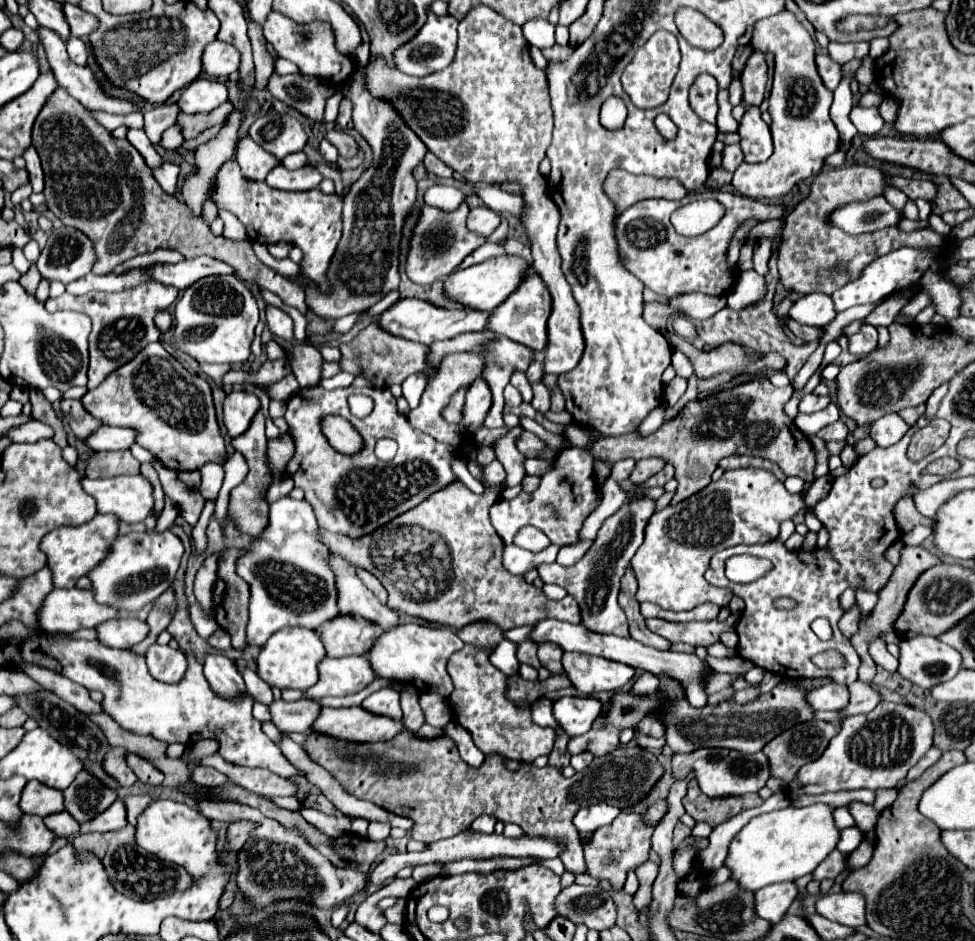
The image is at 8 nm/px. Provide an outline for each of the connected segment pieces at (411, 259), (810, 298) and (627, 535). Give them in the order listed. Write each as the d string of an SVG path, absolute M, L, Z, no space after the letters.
M461 202L455 212L445 212L435 206L421 204L421 212L413 228L409 240L409 254L405 260L405 272L415 284L433 284L437 280L443 280L463 262L465 256L469 256L475 248L487 242L485 236L479 236L467 228L467 214L469 214L467 202Z
M805 294L793 302L789 318L805 326L825 328L835 318L835 308L831 304L831 298L825 294Z
M637 498L633 502L625 502L621 510L617 510L611 518L607 518L589 548L589 552L573 566L563 568L557 562L553 564L541 564L539 566L539 578L545 584L557 584L565 588L579 604L581 608L581 624L587 626L591 632L597 634L615 634L629 638L629 626L627 618L617 602L619 594L619 578L625 574L625 568L629 566L629 560L637 552L637 548L643 542L645 526L655 510L655 502L647 498Z

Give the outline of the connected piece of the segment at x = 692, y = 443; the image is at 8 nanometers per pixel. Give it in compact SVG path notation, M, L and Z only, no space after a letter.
M767 376L753 378L731 390L721 390L707 398L687 402L675 418L667 420L649 436L633 432L617 438L601 438L593 444L591 454L599 460L611 460L613 464L623 458L663 458L675 468L675 480L679 482L671 504L679 504L703 490L711 482L711 474L715 472L719 460L737 454L771 460L783 470L783 474L801 476L803 480L811 482L815 480L815 452L807 436L795 430L793 422L783 412L783 404L791 398L791 394L791 386L777 388Z

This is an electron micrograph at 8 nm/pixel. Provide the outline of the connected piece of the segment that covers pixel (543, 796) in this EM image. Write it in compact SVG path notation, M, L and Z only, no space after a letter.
M401 730L393 740L387 742L375 742L371 746L355 746L349 742L335 742L335 738L319 738L317 734L307 734L307 754L311 760L321 764L325 770L331 772L331 776L347 790L349 794L369 800L387 812L395 812L399 816L407 816L413 820L413 840L421 842L437 842L439 838L451 838L471 826L471 822L483 814L491 814L499 822L507 824L513 822L523 828L527 836L533 838L553 838L561 846L561 862L565 864L565 870L569 872L585 872L583 862L583 848L579 832L573 826L573 816L579 808L589 804L607 802L617 808L625 808L629 804L635 804L641 796L645 796L651 786L661 778L663 768L657 762L655 754L651 750L639 748L639 746L627 746L617 748L611 754L603 758L595 758L585 770L575 772L571 778L563 778L561 772L553 766L537 768L531 762L521 762L517 770L507 768L507 758L503 754L487 754L483 764L479 768L473 768L465 764L457 752L455 742L449 736L439 738L419 738L409 730Z

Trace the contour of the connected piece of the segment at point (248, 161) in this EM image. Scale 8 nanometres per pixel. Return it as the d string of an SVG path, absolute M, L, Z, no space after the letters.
M249 134L239 140L235 158L237 158L239 166L241 166L243 176L251 178L251 180L265 180L267 172L281 164L279 158L275 158L273 154L269 154L267 150L263 150L259 144L255 144L249 138Z

